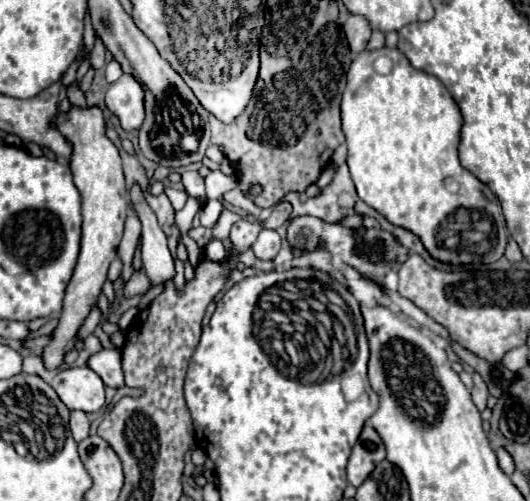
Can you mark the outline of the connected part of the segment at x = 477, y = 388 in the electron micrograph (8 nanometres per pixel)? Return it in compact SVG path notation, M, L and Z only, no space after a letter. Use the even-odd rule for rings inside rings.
M475 372L475 374L473 374L473 388L471 388L471 398L473 398L473 402L475 402L475 406L477 406L479 410L485 410L487 396L489 396L489 392L487 392L487 386L485 386L483 378L481 378L481 376Z

